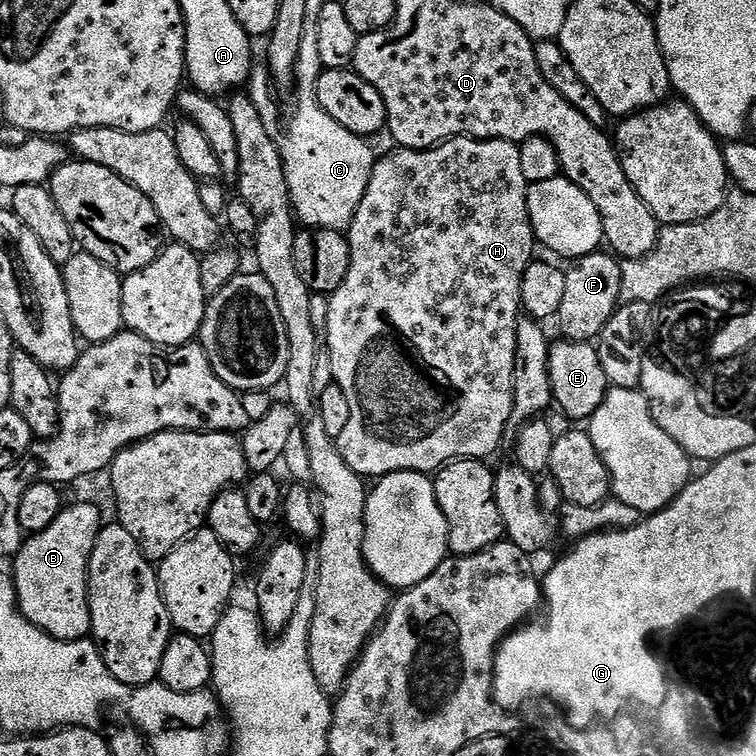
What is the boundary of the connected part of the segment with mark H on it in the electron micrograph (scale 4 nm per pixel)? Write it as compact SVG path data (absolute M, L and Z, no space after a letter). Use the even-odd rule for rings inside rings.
M461 138L459 140L448 140L444 144L439 144L437 148L427 148L425 152L400 148L389 156L381 155L377 159L376 165L372 168L372 177L366 186L366 194L354 214L352 224L346 233L348 245L350 246L350 270L346 270L346 278L338 290L334 290L328 297L328 330L326 333L326 360L332 363L331 379L342 390L346 390L346 398L350 398L350 422L346 430L336 441L342 458L346 458L346 466L354 470L359 476L365 478L379 478L388 476L391 472L423 472L425 474L435 473L446 464L453 460L474 460L477 458L488 458L491 452L496 452L500 448L500 443L504 440L504 431L509 431L512 422L512 407L514 406L514 382L516 380L516 328L521 322L522 305L520 302L520 291L522 290L522 278L526 270L532 265L534 253L537 251L538 241L532 223L530 222L530 210L528 209L528 179L526 174L522 174L522 158L517 145L508 140L474 140L471 138Z

